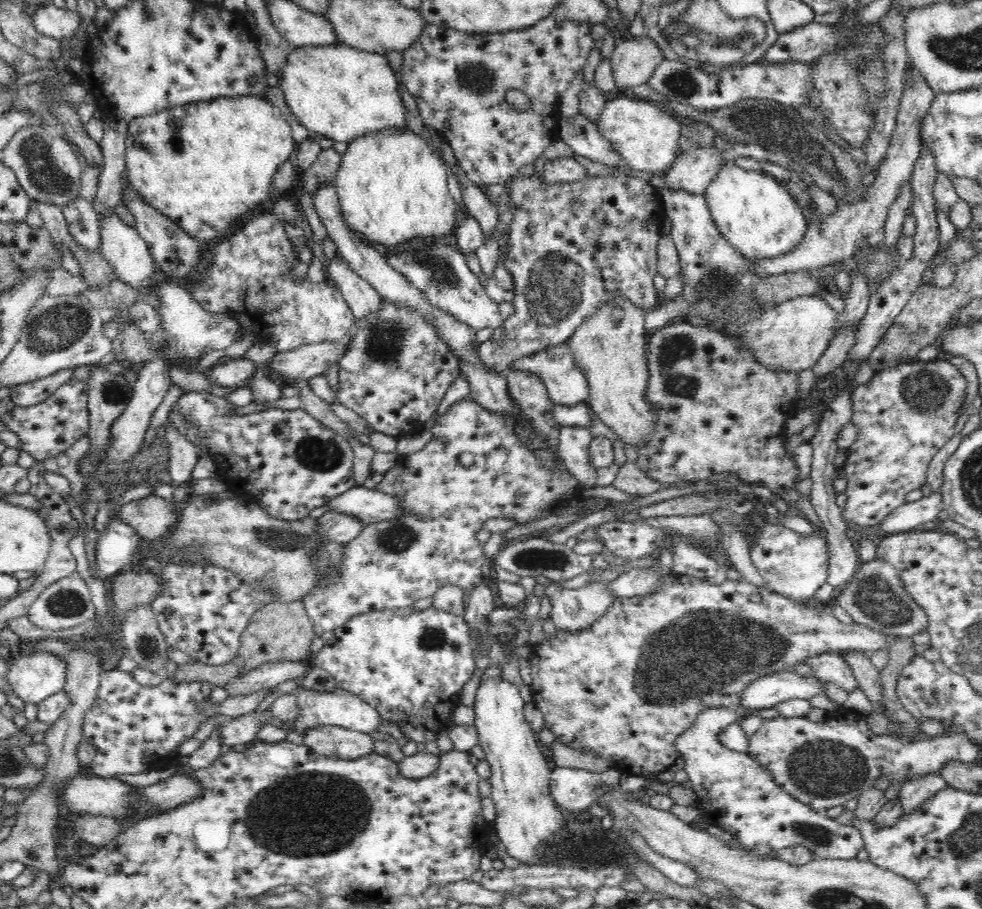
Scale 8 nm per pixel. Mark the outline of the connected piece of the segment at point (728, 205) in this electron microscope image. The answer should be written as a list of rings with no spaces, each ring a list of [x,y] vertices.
[[[726,163],[706,188],[705,199],[722,236],[746,258],[785,255],[803,242],[808,215],[786,188],[770,175]]]

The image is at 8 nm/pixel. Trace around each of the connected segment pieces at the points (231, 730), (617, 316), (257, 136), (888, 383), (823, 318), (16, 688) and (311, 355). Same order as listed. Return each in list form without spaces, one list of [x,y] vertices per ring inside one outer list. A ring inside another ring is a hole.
[[[269,709],[233,717],[232,720],[220,726],[220,734],[218,734],[220,744],[226,744],[229,747],[236,746],[236,744],[248,744],[257,739],[256,733],[260,727],[270,724],[268,722],[272,718],[274,716]]]
[[[616,295],[602,303],[595,313],[574,332],[567,340],[567,345],[572,351],[574,362],[585,373],[589,386],[589,406],[597,414],[606,426],[610,427],[623,443],[634,445],[636,452],[639,451],[639,442],[649,439],[655,431],[657,416],[653,412],[653,406],[645,399],[646,387],[648,386],[649,370],[646,352],[646,329],[645,311],[630,303],[630,299]]]
[[[236,96],[236,97],[220,97],[214,100],[201,100],[198,103],[186,104],[172,109],[155,113],[154,115],[142,116],[133,119],[129,123],[126,136],[126,166],[128,174],[125,177],[132,189],[138,193],[140,197],[148,201],[150,206],[157,208],[164,216],[170,217],[172,222],[179,224],[190,236],[200,241],[209,241],[211,244],[215,241],[226,237],[232,232],[232,228],[238,224],[238,220],[242,220],[242,216],[246,216],[248,212],[259,212],[267,209],[273,197],[272,178],[278,170],[280,164],[288,161],[290,154],[294,152],[295,141],[292,138],[292,128],[287,122],[286,116],[280,111],[278,106],[274,106],[264,96]]]
[[[940,356],[933,361],[915,360],[876,371],[870,382],[858,385],[853,390],[850,422],[858,427],[858,434],[854,444],[847,448],[844,463],[847,500],[842,517],[845,523],[850,521],[858,526],[878,525],[892,510],[906,503],[908,492],[924,486],[930,460],[956,434],[954,425],[965,400],[966,388],[966,378],[956,366]]]
[[[817,295],[798,296],[768,307],[758,320],[746,322],[735,332],[726,333],[737,337],[752,356],[764,367],[774,372],[802,372],[812,368],[824,354],[835,336],[838,314]]]
[[[44,653],[21,655],[10,664],[6,680],[11,690],[25,703],[39,703],[62,691],[66,682],[67,663]]]
[[[324,341],[316,344],[307,344],[294,350],[276,353],[269,361],[272,368],[272,378],[282,376],[286,378],[284,384],[296,379],[310,379],[324,374],[324,370],[339,362],[347,346],[339,341]]]

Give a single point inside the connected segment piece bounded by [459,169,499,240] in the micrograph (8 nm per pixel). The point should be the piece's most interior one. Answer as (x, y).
(478, 204)

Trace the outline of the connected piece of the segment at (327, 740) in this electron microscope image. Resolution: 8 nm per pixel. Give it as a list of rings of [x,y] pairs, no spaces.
[[[338,726],[308,728],[303,739],[303,743],[313,752],[330,758],[356,760],[374,753],[374,740],[369,733]]]

